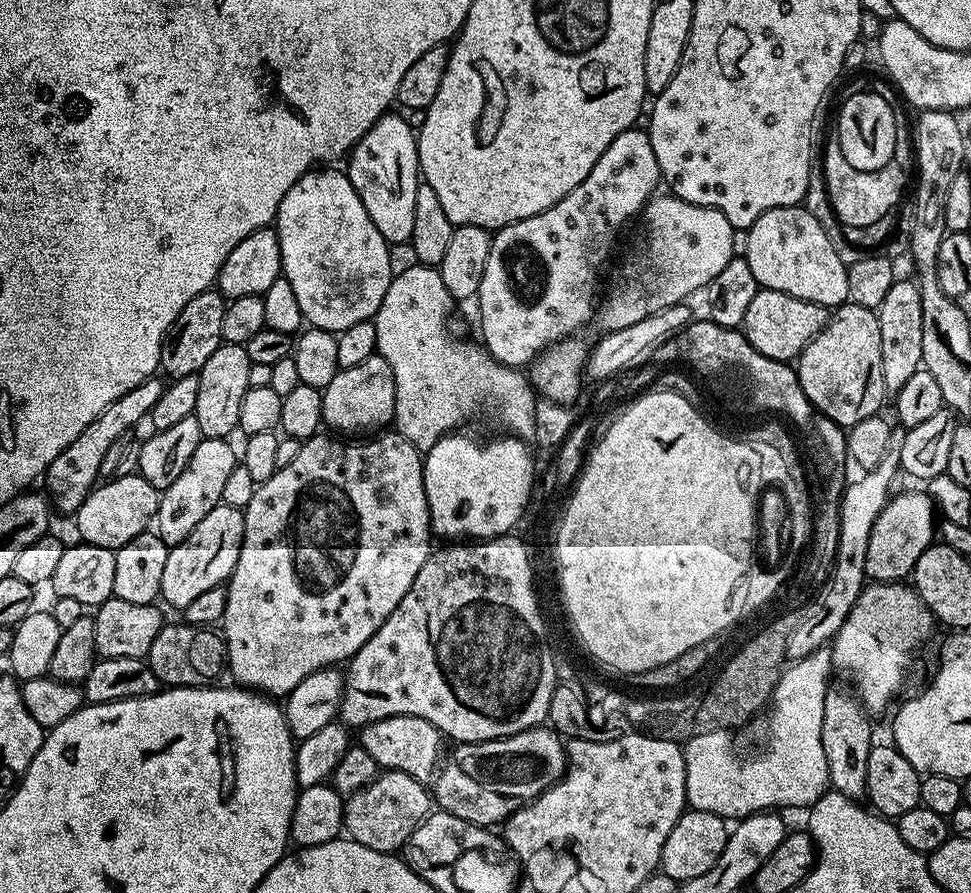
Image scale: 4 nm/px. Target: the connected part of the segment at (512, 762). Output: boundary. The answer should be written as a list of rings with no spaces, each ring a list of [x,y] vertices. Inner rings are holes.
[[[537,726],[507,736],[501,740],[483,740],[480,744],[457,743],[452,753],[447,753],[446,759],[439,765],[434,777],[434,800],[441,809],[471,824],[481,826],[503,825],[509,816],[513,816],[525,804],[536,799],[537,796],[552,784],[555,784],[566,771],[566,744],[551,727]]]

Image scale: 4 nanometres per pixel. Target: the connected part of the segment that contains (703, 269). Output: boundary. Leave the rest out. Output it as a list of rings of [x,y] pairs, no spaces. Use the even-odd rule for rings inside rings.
[[[657,194],[649,200],[642,213],[642,221],[648,227],[648,237],[644,240],[644,264],[636,264],[612,289],[608,297],[603,297],[598,308],[598,320],[600,316],[601,329],[613,332],[622,330],[626,326],[634,326],[634,322],[642,322],[650,314],[660,312],[671,304],[679,304],[687,301],[687,296],[692,296],[696,291],[707,289],[708,284],[726,267],[726,262],[734,259],[732,247],[736,240],[732,223],[718,210],[691,204],[680,200],[671,194]]]

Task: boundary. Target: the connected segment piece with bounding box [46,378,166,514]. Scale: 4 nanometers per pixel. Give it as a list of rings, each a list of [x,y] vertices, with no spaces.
[[[153,378],[134,386],[134,390],[122,394],[118,402],[106,406],[106,410],[102,410],[102,414],[86,426],[74,442],[66,450],[62,450],[62,454],[58,454],[58,458],[54,458],[54,462],[48,467],[46,473],[46,481],[48,480],[46,492],[57,509],[60,507],[68,514],[74,514],[80,509],[82,502],[91,494],[92,489],[97,487],[101,479],[99,478],[100,467],[109,459],[107,454],[109,447],[113,445],[115,439],[131,433],[131,428],[140,419],[144,420],[149,415],[155,403],[162,398],[165,389],[165,381],[160,378]]]

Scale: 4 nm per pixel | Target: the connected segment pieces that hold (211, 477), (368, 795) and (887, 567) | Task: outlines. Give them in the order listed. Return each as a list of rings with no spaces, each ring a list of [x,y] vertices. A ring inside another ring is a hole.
[[[204,438],[191,455],[189,464],[168,488],[160,492],[160,505],[154,517],[154,531],[163,544],[181,544],[183,540],[222,502],[222,489],[230,470],[238,463],[238,452],[228,445],[227,439],[210,440]]]
[[[381,771],[374,782],[353,792],[344,802],[343,831],[362,846],[379,852],[399,853],[410,834],[425,820],[430,811],[430,792],[410,774]]]
[[[927,491],[896,492],[878,514],[870,530],[865,577],[869,581],[907,581],[912,575],[912,567],[932,545],[937,532],[938,516]]]

